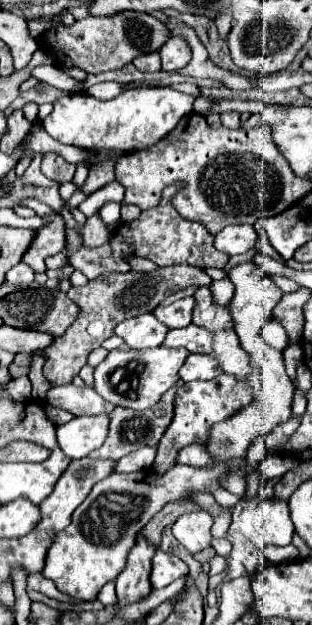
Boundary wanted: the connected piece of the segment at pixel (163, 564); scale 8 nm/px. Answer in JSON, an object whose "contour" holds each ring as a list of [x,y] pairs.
{"contour":[[[157,549],[155,557],[153,557],[153,569],[151,569],[153,589],[163,589],[183,575],[187,575],[187,565],[179,557],[167,555],[165,551]]]}

